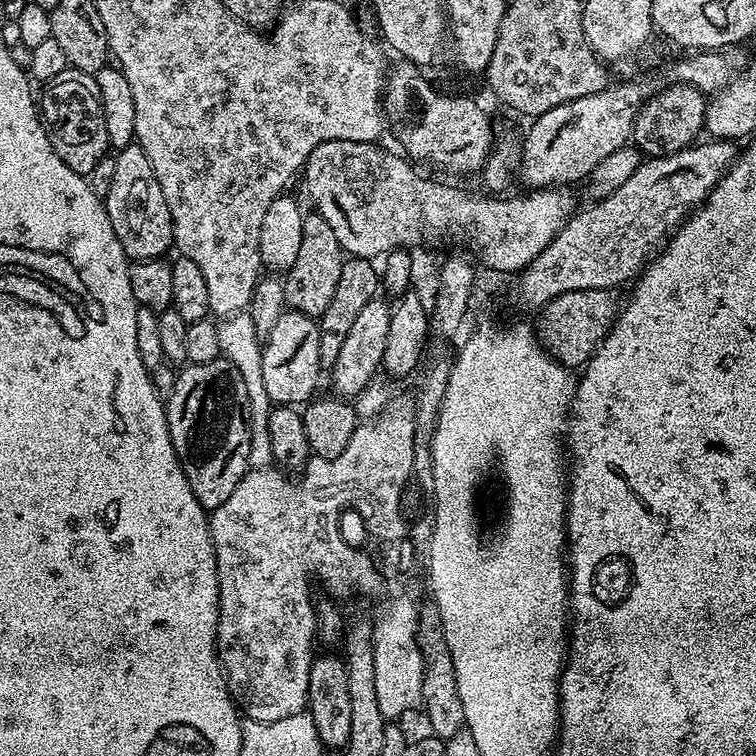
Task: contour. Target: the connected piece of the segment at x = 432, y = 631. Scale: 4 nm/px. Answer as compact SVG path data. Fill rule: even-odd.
M433 600L417 607L416 613L416 648L423 658L423 682L420 684L422 704L426 706L429 728L433 735L447 740L463 731L465 710L460 696L458 666L449 644L446 642L444 623L441 612Z

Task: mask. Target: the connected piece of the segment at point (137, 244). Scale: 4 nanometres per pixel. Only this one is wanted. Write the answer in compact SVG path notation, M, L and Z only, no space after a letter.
M135 142L119 149L115 155L112 160L110 194L103 197L103 202L110 226L114 226L118 242L122 242L122 250L132 262L167 257L168 248L170 252L174 244L172 219L166 198L162 198L162 186L158 186L158 178L154 178L154 166L150 166L150 158L146 158L140 145Z

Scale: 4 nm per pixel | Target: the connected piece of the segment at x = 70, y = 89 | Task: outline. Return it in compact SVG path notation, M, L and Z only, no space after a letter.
M70 66L62 74L58 74L58 78L47 81L45 88L48 89L45 90L44 97L41 95L38 100L38 111L50 138L50 146L54 146L54 154L58 154L58 158L62 158L62 162L70 166L70 170L87 177L94 166L98 166L110 152L95 75L91 72L79 72Z

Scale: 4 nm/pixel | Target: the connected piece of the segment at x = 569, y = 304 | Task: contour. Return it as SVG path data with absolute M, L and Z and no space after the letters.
M610 288L602 290L570 290L570 294L558 294L543 308L539 309L540 325L535 325L534 331L536 339L540 341L540 347L558 363L564 365L569 370L579 369L588 363L588 360L596 352L596 347L606 338L606 334L612 329L612 324L616 317L620 315L622 307L621 297L616 297L617 293Z

